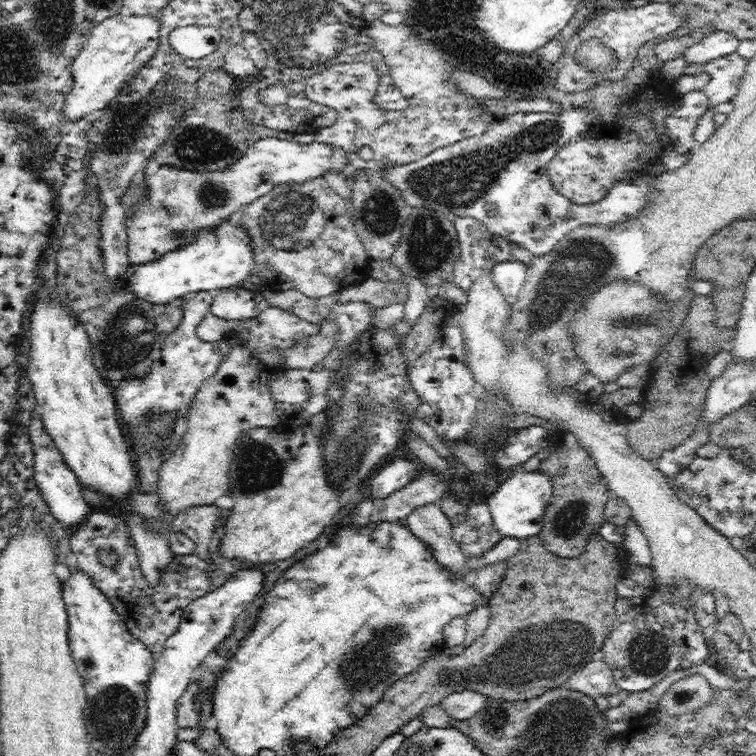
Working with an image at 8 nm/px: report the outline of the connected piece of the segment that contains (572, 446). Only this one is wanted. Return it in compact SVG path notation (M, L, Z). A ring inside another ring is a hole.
M560 430L550 445L516 468L524 472L547 472L552 477L553 495L538 534L544 547L564 558L581 555L586 550L591 534L598 533L604 524L605 508L614 498L592 455L578 443L572 432Z

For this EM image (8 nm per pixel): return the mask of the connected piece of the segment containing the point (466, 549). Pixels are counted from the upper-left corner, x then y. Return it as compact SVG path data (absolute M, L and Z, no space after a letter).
M488 504L469 505L464 520L452 527L452 536L467 558L486 554L502 538Z

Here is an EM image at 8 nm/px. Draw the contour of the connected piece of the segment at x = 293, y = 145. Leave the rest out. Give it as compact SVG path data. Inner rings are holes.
M267 137L251 144L246 152L230 167L223 171L189 171L177 167L162 165L159 170L146 178L147 195L141 200L140 208L125 220L127 226L127 256L132 265L139 265L160 259L164 254L176 251L184 245L193 244L197 233L202 230L217 228L224 220L228 220L234 212L238 212L244 204L250 204L261 196L268 194L277 184L298 183L315 179L326 171L344 171L350 168L348 157L343 148L335 144L324 144L314 141L301 144L292 140Z

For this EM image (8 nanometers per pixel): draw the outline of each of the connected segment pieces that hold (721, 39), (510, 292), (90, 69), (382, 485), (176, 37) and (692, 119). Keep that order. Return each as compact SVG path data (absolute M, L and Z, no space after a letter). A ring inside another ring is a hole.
M717 30L687 48L683 58L695 64L714 60L736 52L740 41L732 33Z
M508 260L495 264L491 270L492 281L503 293L505 300L510 304L518 301L521 286L527 275L527 266L516 260Z
M116 14L98 24L84 43L72 65L72 90L66 95L64 116L72 120L89 118L94 110L102 110L124 88L130 86L138 71L158 48L160 20L154 16L123 16Z
M398 457L384 468L379 468L379 471L367 481L371 486L371 497L368 498L383 499L390 496L390 493L404 488L418 474L421 466L421 462L416 458Z
M190 24L175 28L169 34L172 48L184 58L198 60L216 50L221 40L217 26L200 26Z
M689 91L683 94L679 107L676 107L665 120L668 144L676 152L686 154L696 147L695 128L700 117L712 108L708 97L701 91Z

